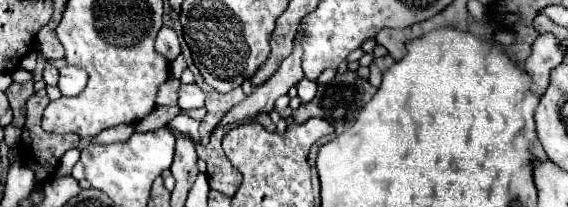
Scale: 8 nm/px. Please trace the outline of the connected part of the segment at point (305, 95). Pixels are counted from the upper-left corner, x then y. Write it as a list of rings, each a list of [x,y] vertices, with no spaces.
[[[301,79],[299,83],[297,83],[297,95],[299,95],[299,99],[301,99],[301,103],[309,103],[313,97],[315,97],[315,91],[317,91],[317,85],[315,85],[315,81],[309,81],[309,79]]]

